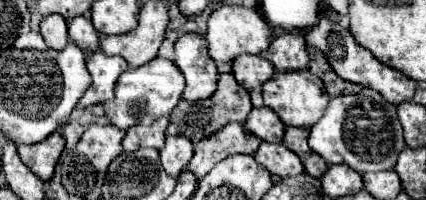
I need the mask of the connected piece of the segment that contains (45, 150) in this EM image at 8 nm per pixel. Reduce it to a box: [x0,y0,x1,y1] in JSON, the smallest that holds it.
[19,132,65,180]

